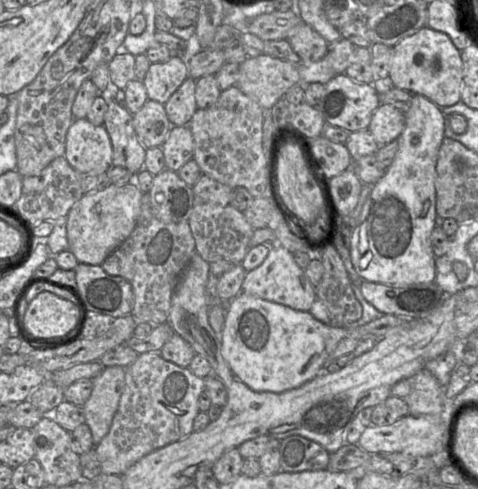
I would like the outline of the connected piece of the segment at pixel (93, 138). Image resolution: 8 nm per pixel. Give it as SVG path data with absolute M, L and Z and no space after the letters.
M86 118L75 119L68 129L64 157L81 175L101 174L113 166L113 150L110 137L103 125L93 125Z

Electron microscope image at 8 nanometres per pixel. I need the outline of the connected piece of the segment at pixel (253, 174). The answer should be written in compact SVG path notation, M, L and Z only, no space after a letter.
M237 85L221 91L216 103L207 109L197 109L189 122L194 140L193 159L197 162L202 174L229 187L244 187L254 198L269 197L268 190L268 154L263 148L263 109L257 102L245 95Z

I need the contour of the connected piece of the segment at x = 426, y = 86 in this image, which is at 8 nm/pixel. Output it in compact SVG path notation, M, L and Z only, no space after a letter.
M426 25L391 48L389 77L396 88L422 95L440 108L452 106L461 99L461 51L445 33Z

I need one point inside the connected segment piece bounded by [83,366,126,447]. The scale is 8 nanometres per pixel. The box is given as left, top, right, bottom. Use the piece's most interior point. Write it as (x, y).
(100, 408)

